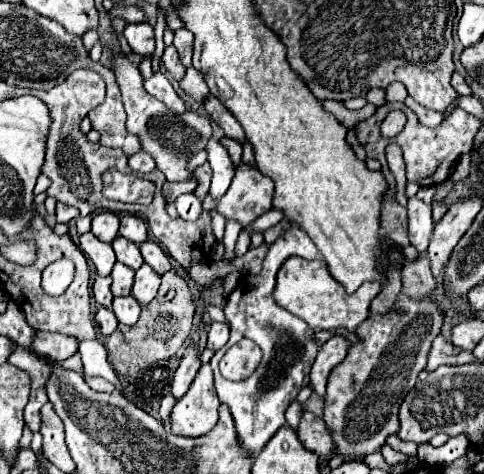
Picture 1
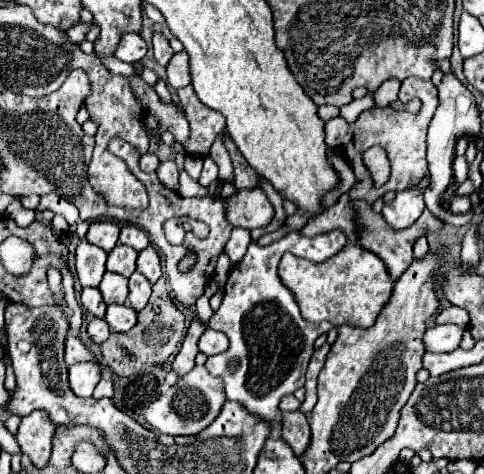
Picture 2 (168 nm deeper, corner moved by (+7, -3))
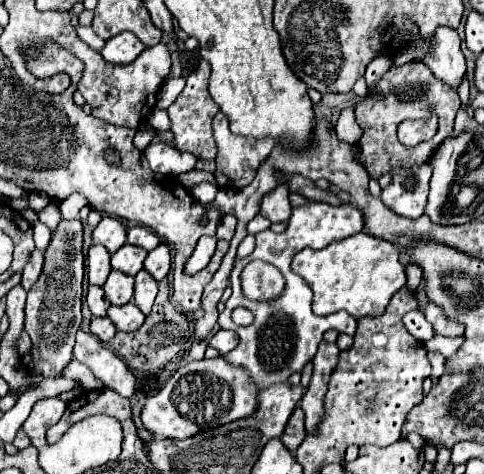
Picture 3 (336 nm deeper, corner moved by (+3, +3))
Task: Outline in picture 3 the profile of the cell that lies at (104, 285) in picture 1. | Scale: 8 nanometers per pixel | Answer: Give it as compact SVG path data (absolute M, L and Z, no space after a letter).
M89 285L87 289L87 305L95 317L105 317L109 309L109 301L105 301L103 289L97 285Z

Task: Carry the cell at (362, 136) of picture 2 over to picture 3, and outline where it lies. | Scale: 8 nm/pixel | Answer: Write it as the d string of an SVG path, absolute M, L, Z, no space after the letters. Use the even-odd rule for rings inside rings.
M405 63L403 67L391 67L371 89L369 95L379 93L383 99L365 99L355 105L357 111L357 125L363 129L363 137L359 141L361 149L361 161L371 177L379 177L381 173L389 173L391 167L397 165L421 165L431 159L433 151L443 143L445 137L453 131L455 115L461 107L461 99L453 87L449 87L445 81L439 81L431 69L421 63ZM431 109L439 119L439 129L433 139L419 143L417 147L405 147L397 141L397 127L403 119L429 119Z

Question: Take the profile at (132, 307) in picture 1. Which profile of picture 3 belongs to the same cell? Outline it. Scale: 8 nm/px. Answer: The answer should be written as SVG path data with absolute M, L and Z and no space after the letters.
M129 303L123 307L113 305L113 307L109 307L107 315L119 331L137 331L145 321L145 315L141 313L141 309L135 303Z

